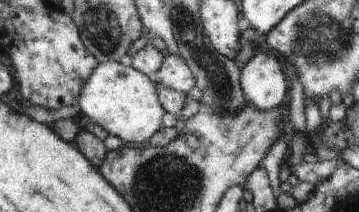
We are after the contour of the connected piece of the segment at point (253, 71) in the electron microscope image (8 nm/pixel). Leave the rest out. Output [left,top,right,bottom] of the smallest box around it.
[240,53,287,111]

